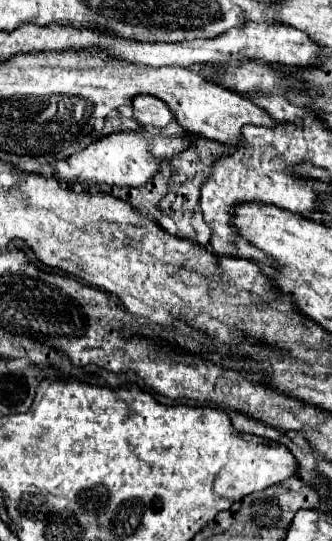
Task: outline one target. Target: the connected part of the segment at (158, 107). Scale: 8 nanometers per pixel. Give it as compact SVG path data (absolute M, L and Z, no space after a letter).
M135 96L133 98L133 118L141 124L141 126L157 126L157 128L165 128L169 122L175 120L173 112L157 98L153 96Z

